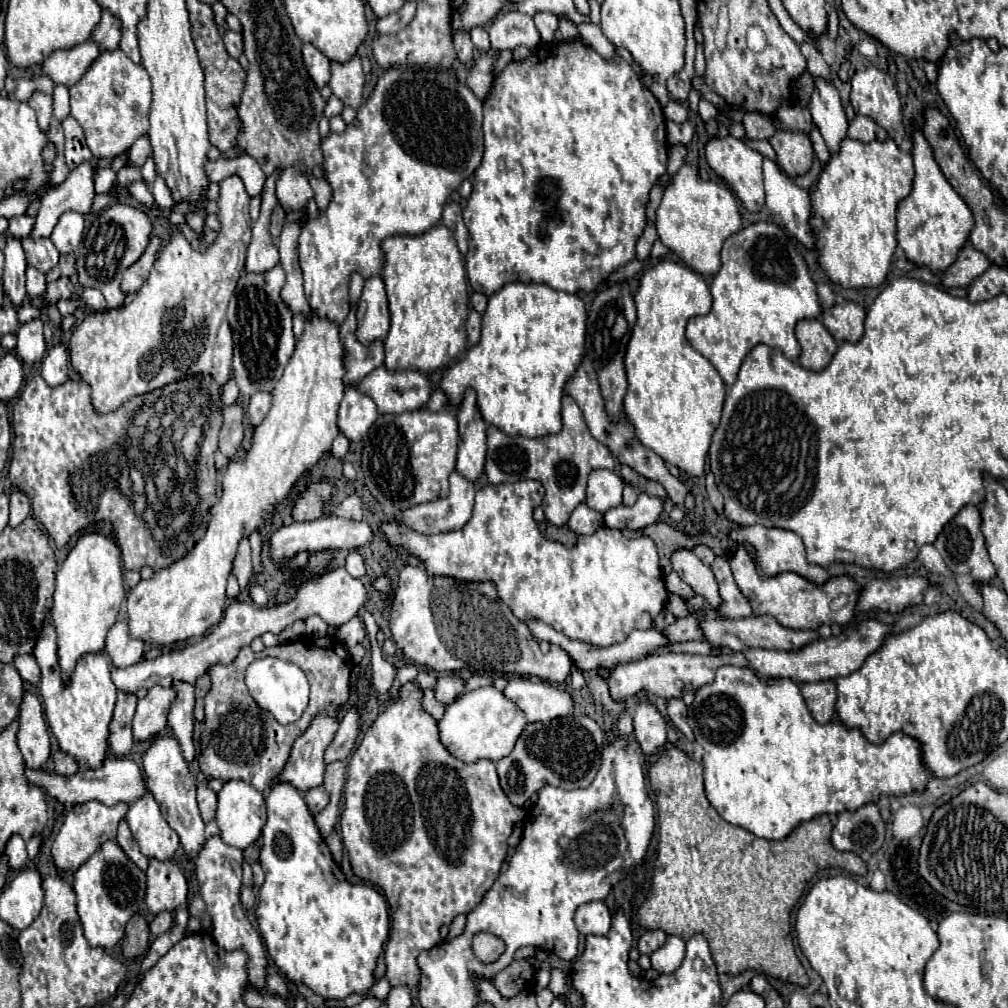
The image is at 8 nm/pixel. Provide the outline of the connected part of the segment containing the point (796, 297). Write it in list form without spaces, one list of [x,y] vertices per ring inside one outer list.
[[[756,222],[748,228],[732,234],[722,248],[722,268],[714,276],[710,284],[710,292],[714,298],[712,310],[706,316],[692,318],[686,326],[686,338],[690,340],[692,348],[698,350],[712,366],[720,372],[724,384],[730,388],[736,382],[736,374],[752,352],[754,346],[766,344],[784,352],[786,358],[796,360],[800,356],[800,344],[796,340],[794,328],[798,320],[816,320],[822,314],[822,306],[816,294],[816,284],[808,272],[808,266],[798,252],[798,248],[790,242],[790,238],[772,222]]]

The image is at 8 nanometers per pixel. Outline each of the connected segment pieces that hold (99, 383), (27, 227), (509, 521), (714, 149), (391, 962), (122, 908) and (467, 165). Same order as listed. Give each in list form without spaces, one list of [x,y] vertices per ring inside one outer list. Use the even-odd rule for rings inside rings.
[[[232,174],[220,182],[218,192],[218,220],[220,230],[216,232],[214,242],[204,250],[198,252],[190,246],[180,230],[176,230],[170,242],[160,250],[158,260],[150,272],[150,278],[138,290],[136,298],[122,308],[104,310],[96,314],[88,314],[80,326],[76,326],[70,338],[70,360],[72,368],[80,374],[84,382],[92,388],[92,404],[98,412],[108,414],[120,408],[126,400],[146,394],[158,388],[164,388],[172,382],[208,374],[214,376],[216,384],[224,388],[232,374],[232,330],[226,320],[228,300],[234,294],[236,282],[240,280],[240,272],[244,270],[246,250],[252,236],[252,224],[248,214],[250,196],[244,188],[240,176]]]
[[[22,214],[22,216],[16,216],[12,218],[6,234],[12,234],[12,238],[28,238],[32,234],[32,228],[34,228],[34,222],[36,222],[36,216],[30,216],[30,214]]]
[[[536,480],[498,486],[488,484],[476,492],[472,518],[460,530],[426,536],[394,518],[384,520],[380,530],[390,548],[416,556],[426,566],[426,572],[430,576],[452,576],[454,580],[462,582],[490,580],[496,584],[500,600],[512,610],[518,620],[542,620],[554,630],[564,632],[570,640],[580,640],[592,646],[612,646],[616,642],[622,642],[634,628],[650,628],[652,620],[666,604],[666,586],[658,564],[656,544],[648,536],[628,540],[622,530],[610,530],[602,526],[592,536],[578,536],[576,546],[566,548],[560,542],[544,538],[538,530],[532,514],[534,508],[542,504],[542,498],[544,486]]]
[[[734,136],[712,138],[706,144],[706,160],[708,160],[708,166],[732,186],[734,194],[742,200],[742,204],[748,212],[762,210],[762,206],[764,206],[764,180],[762,180],[764,156],[758,150],[752,150],[746,142],[742,142]]]
[[[414,680],[402,684],[400,690],[398,690],[398,698],[394,698],[394,700],[390,698],[388,706],[378,714],[374,724],[364,732],[364,738],[362,738],[360,746],[356,748],[356,752],[352,754],[350,764],[348,764],[348,778],[346,778],[346,784],[344,784],[344,810],[342,810],[342,816],[340,816],[342,842],[348,850],[354,874],[360,876],[366,882],[368,882],[368,876],[370,876],[370,882],[374,886],[378,886],[380,890],[384,890],[384,896],[386,896],[386,902],[388,902],[388,908],[390,908],[392,928],[390,928],[390,936],[388,936],[388,942],[386,942],[386,950],[384,950],[384,960],[386,960],[386,968],[388,968],[386,978],[390,980],[392,986],[408,984],[412,988],[416,988],[418,980],[420,980],[420,966],[416,962],[418,954],[442,944],[442,938],[440,938],[440,932],[438,932],[442,924],[450,924],[456,914],[468,914],[470,910],[474,910],[482,902],[484,894],[492,888],[492,884],[500,876],[500,868],[502,868],[502,864],[504,864],[507,857],[508,836],[512,834],[516,824],[522,820],[522,810],[518,806],[514,806],[508,800],[508,796],[504,794],[504,790],[500,788],[494,762],[478,760],[474,764],[466,764],[466,762],[454,758],[444,748],[444,744],[440,742],[438,720],[434,720],[422,708],[422,696],[424,696],[424,692],[422,692],[422,688],[418,688],[418,684]]]
[[[114,840],[96,850],[74,874],[72,888],[78,900],[78,916],[84,928],[84,938],[94,948],[114,948],[122,936],[128,918],[136,912],[136,906],[144,900],[146,874],[124,856]]]
[[[406,66],[404,68],[390,68],[384,72],[384,76],[380,76],[372,96],[360,106],[356,120],[342,134],[332,132],[328,138],[322,140],[322,152],[324,152],[326,180],[330,182],[330,186],[334,190],[334,198],[332,198],[326,212],[320,212],[320,216],[316,220],[308,220],[302,226],[300,240],[298,240],[298,258],[300,258],[302,272],[304,272],[304,292],[306,292],[306,300],[308,300],[310,308],[314,312],[318,312],[320,316],[332,318],[334,322],[342,324],[350,312],[350,304],[348,304],[350,274],[360,272],[364,278],[370,278],[372,274],[380,274],[382,266],[384,266],[384,250],[382,250],[384,238],[388,238],[392,234],[422,234],[424,230],[430,230],[432,226],[436,226],[440,222],[442,208],[444,208],[448,196],[454,190],[458,190],[462,180],[470,178],[474,174],[474,170],[480,166],[480,162],[482,162],[482,100],[478,100],[466,84],[460,84],[452,70],[406,68]]]

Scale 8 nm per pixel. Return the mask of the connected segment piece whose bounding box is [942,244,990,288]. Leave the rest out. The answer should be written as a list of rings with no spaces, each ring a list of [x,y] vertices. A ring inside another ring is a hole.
[[[966,244],[958,252],[958,260],[948,268],[948,272],[942,274],[942,282],[948,288],[968,286],[972,284],[972,280],[982,276],[988,268],[990,268],[990,260],[972,244]]]

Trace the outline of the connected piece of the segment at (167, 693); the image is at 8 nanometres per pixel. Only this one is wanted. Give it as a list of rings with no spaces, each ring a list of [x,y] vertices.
[[[156,684],[142,700],[138,700],[136,714],[132,720],[136,740],[148,740],[166,728],[168,724],[166,718],[174,698],[176,698],[174,688],[162,688]]]

